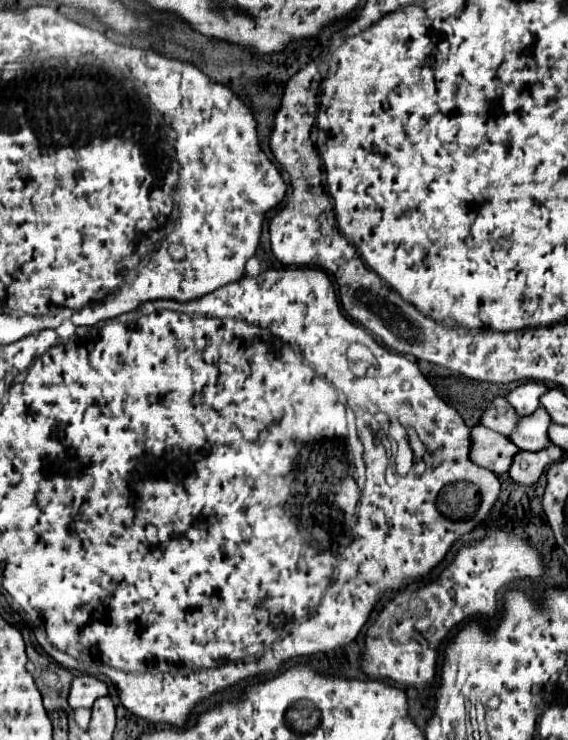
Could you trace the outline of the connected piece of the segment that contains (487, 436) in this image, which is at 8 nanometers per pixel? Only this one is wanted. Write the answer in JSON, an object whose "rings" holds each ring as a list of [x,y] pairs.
{"rings":[[[480,424],[470,428],[472,436],[472,448],[470,448],[470,458],[478,466],[492,470],[494,474],[504,474],[508,472],[508,466],[516,454],[516,446],[502,434],[496,434]]]}

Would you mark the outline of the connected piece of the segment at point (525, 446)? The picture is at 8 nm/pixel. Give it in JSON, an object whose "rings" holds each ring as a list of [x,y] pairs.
{"rings":[[[538,408],[530,416],[520,416],[516,422],[514,432],[508,436],[520,450],[542,450],[548,446],[548,426],[550,426],[548,412],[544,408]]]}

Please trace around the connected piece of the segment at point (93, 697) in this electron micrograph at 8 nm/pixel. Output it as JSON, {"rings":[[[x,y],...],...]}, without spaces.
{"rings":[[[76,676],[70,686],[68,704],[76,708],[92,708],[92,704],[108,694],[108,686],[94,676]]]}

